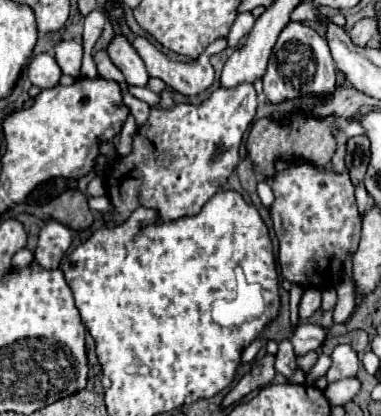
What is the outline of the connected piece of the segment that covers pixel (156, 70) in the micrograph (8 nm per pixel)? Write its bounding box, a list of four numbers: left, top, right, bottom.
[132,37,226,95]

